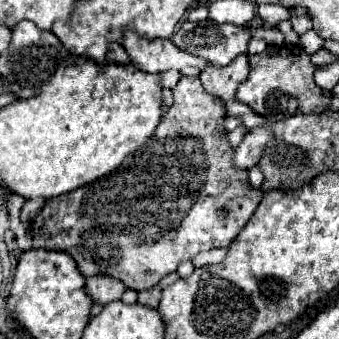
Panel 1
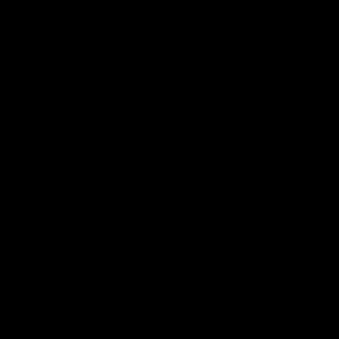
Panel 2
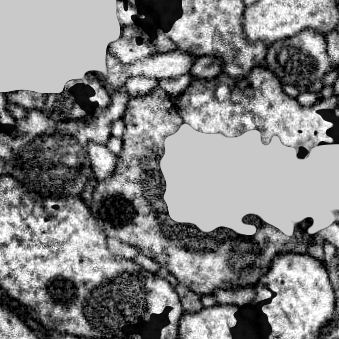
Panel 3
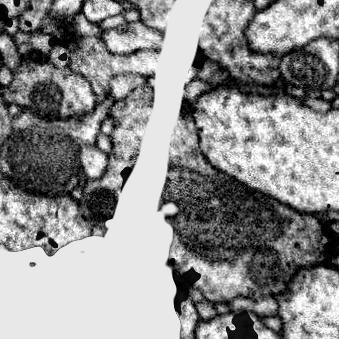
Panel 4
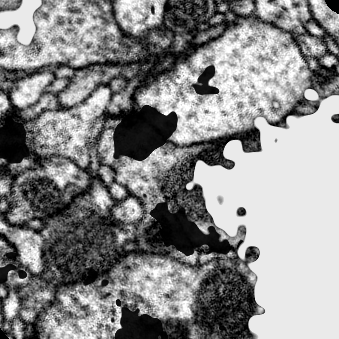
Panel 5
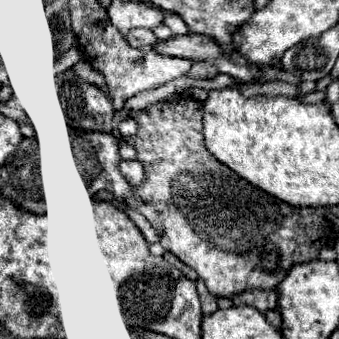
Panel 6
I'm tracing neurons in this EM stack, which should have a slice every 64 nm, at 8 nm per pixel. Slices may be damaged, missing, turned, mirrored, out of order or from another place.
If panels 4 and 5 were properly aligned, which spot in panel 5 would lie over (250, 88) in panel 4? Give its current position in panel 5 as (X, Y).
(160, 61)

